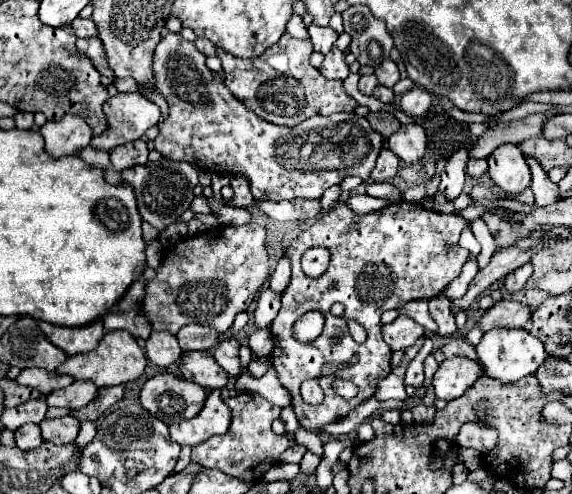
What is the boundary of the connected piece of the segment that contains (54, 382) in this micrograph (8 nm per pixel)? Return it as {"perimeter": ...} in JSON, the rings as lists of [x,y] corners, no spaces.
{"perimeter":[[[26,368],[18,374],[16,382],[22,384],[22,386],[30,386],[30,388],[34,388],[40,394],[46,396],[52,390],[70,386],[74,382],[74,378],[66,376],[66,374],[58,374],[58,372],[48,372],[48,370],[42,370],[42,368]]]}

